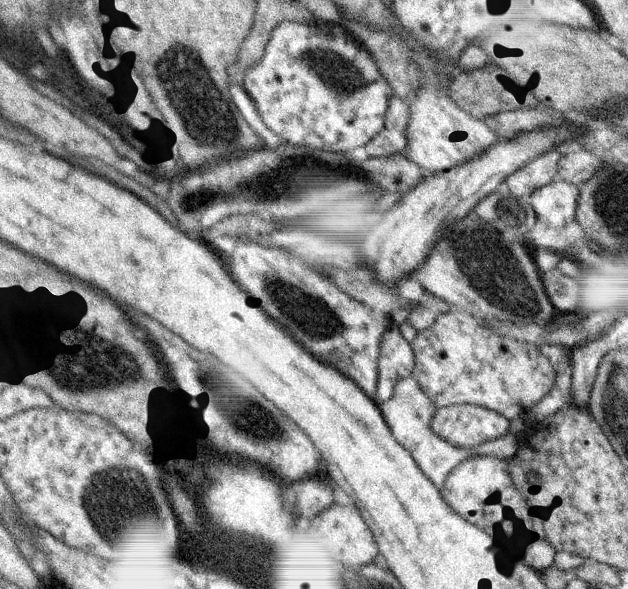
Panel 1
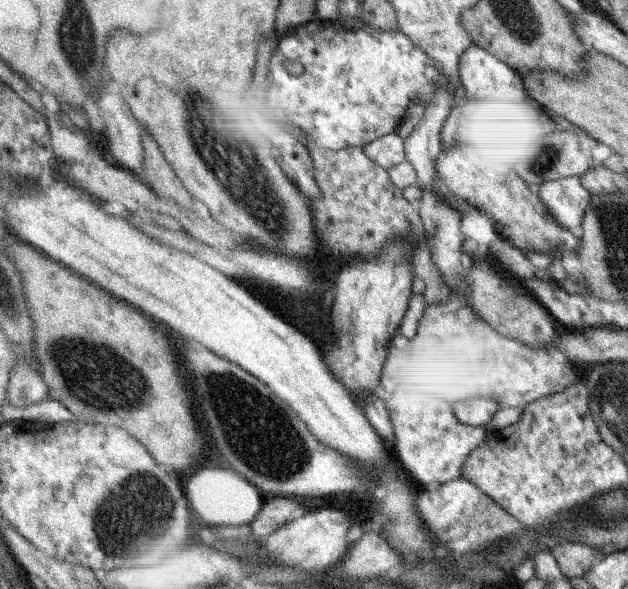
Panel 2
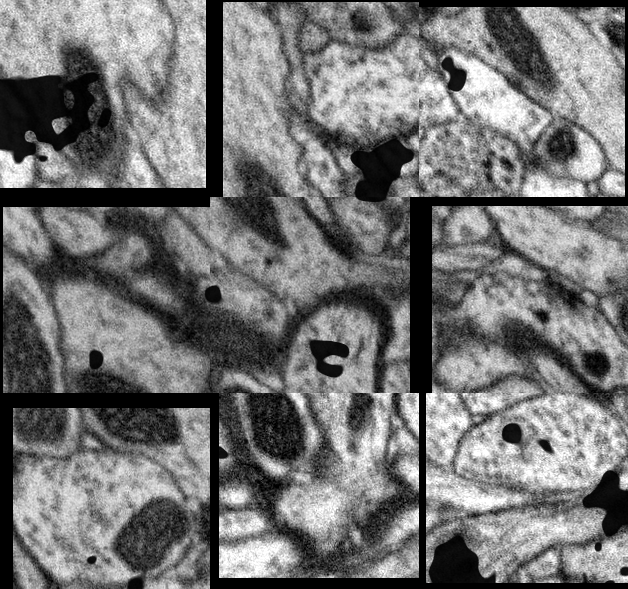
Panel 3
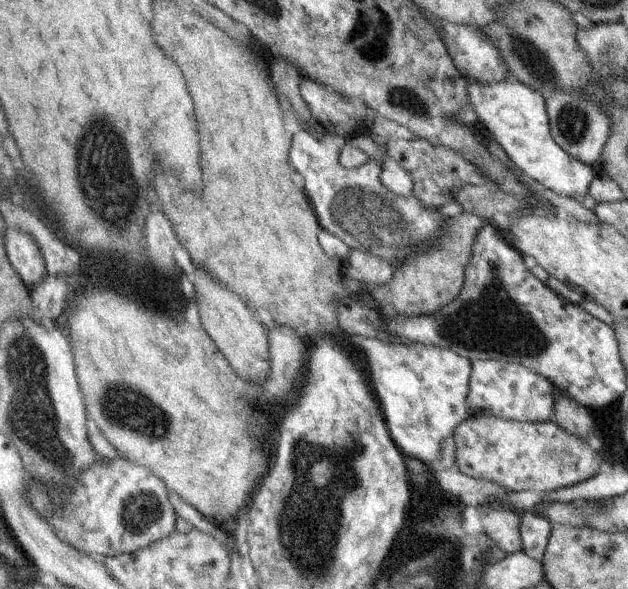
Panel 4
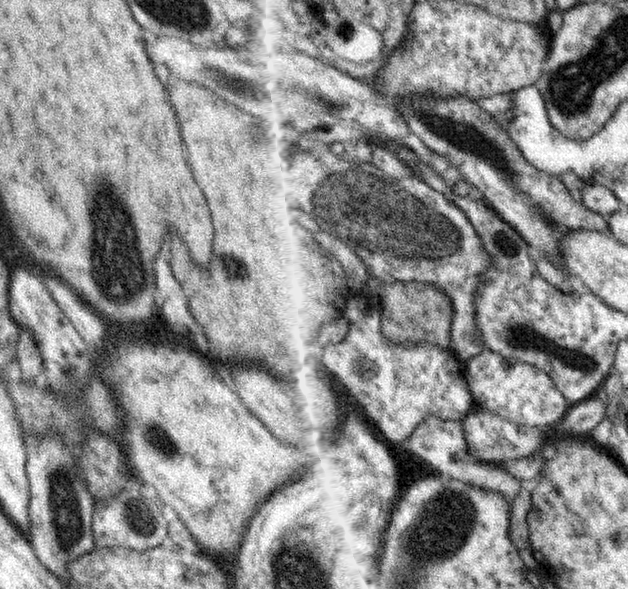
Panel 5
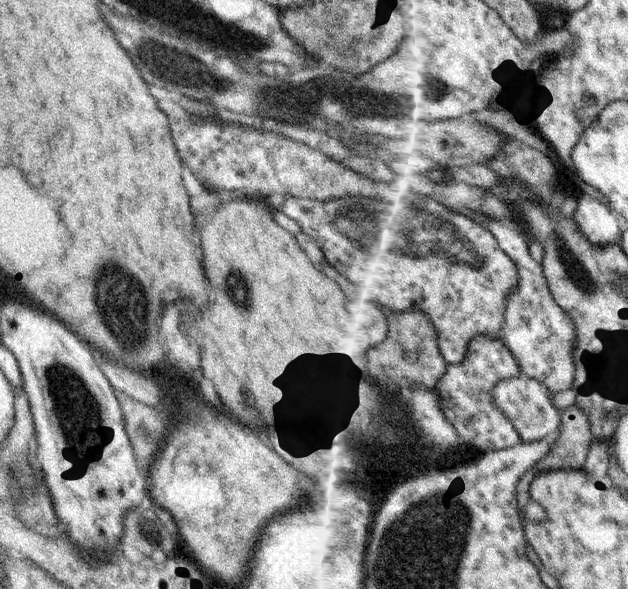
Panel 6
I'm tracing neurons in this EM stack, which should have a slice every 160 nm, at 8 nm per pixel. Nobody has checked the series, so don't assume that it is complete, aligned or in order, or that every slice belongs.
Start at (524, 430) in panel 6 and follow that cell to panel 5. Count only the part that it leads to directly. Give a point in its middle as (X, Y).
(517, 391)

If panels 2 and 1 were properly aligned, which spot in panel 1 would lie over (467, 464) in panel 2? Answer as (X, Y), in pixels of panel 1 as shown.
(467, 464)

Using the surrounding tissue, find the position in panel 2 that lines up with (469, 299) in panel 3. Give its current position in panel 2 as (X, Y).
(456, 290)

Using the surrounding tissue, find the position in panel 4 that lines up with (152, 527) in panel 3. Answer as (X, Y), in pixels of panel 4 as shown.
(140, 512)

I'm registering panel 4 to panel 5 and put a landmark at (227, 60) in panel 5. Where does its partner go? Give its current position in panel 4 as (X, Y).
(225, 52)

